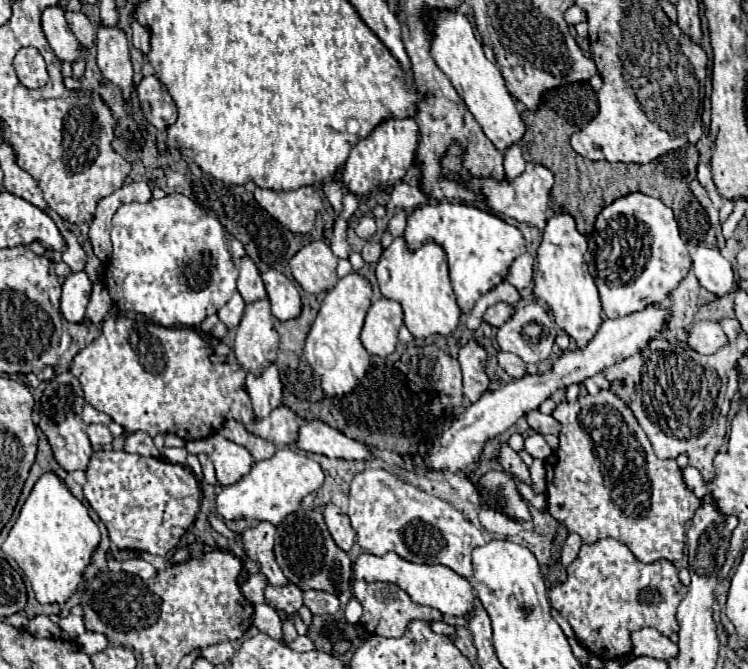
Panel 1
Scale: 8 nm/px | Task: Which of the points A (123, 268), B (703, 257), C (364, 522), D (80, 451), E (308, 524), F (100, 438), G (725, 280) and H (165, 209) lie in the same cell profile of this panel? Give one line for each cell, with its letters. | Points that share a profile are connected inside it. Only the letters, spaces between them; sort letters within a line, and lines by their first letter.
A H
B G
C
D
E
F

